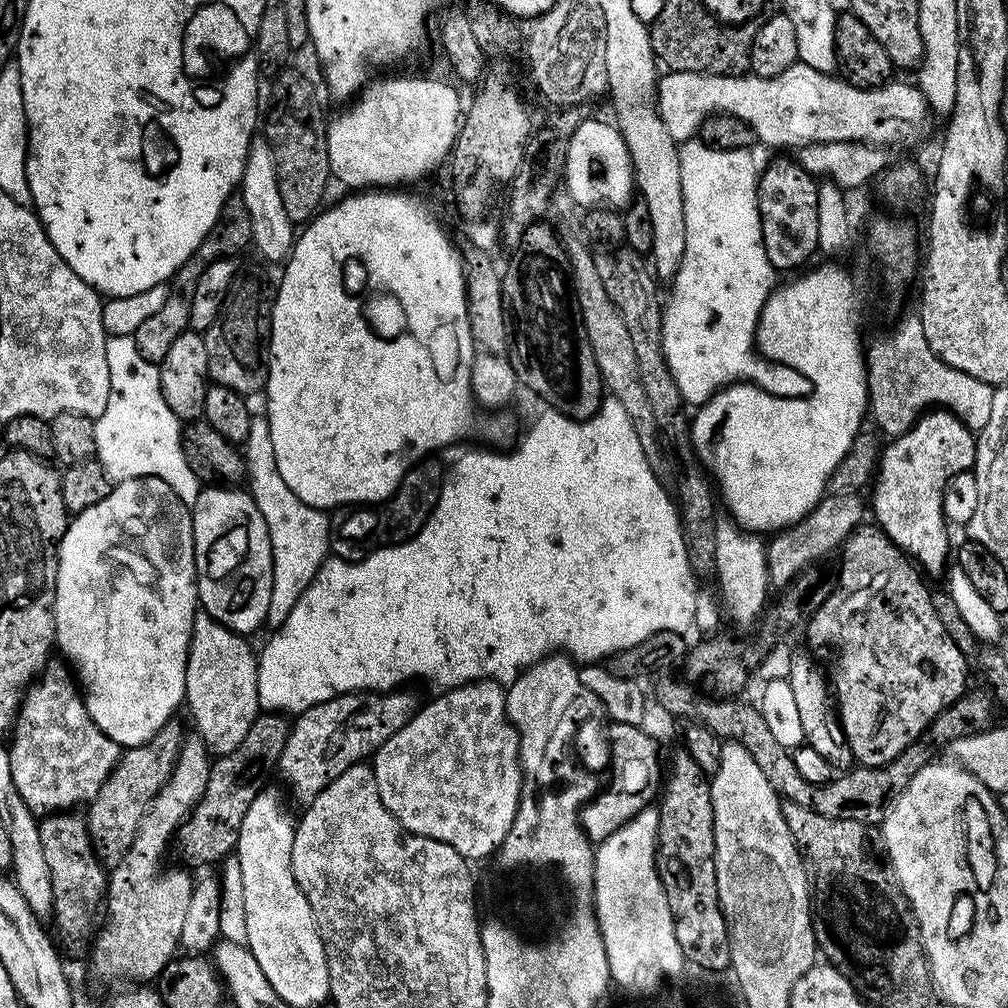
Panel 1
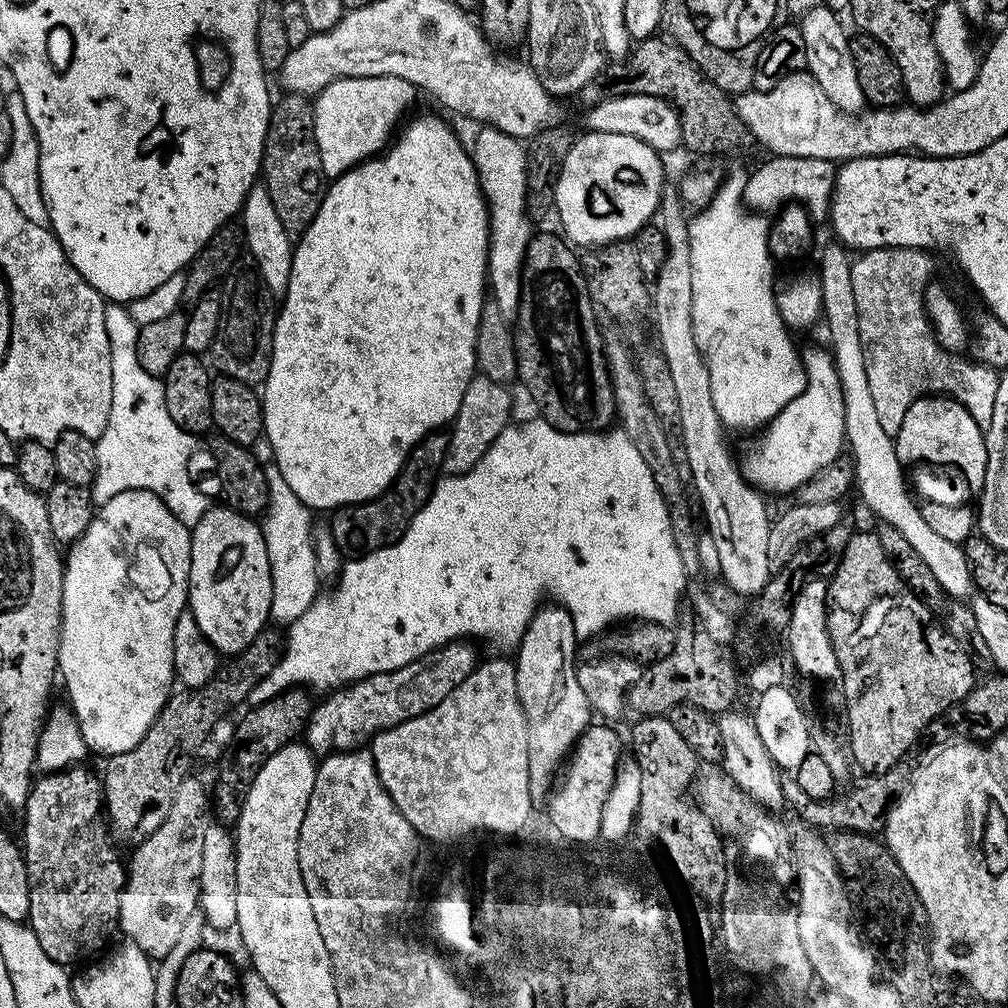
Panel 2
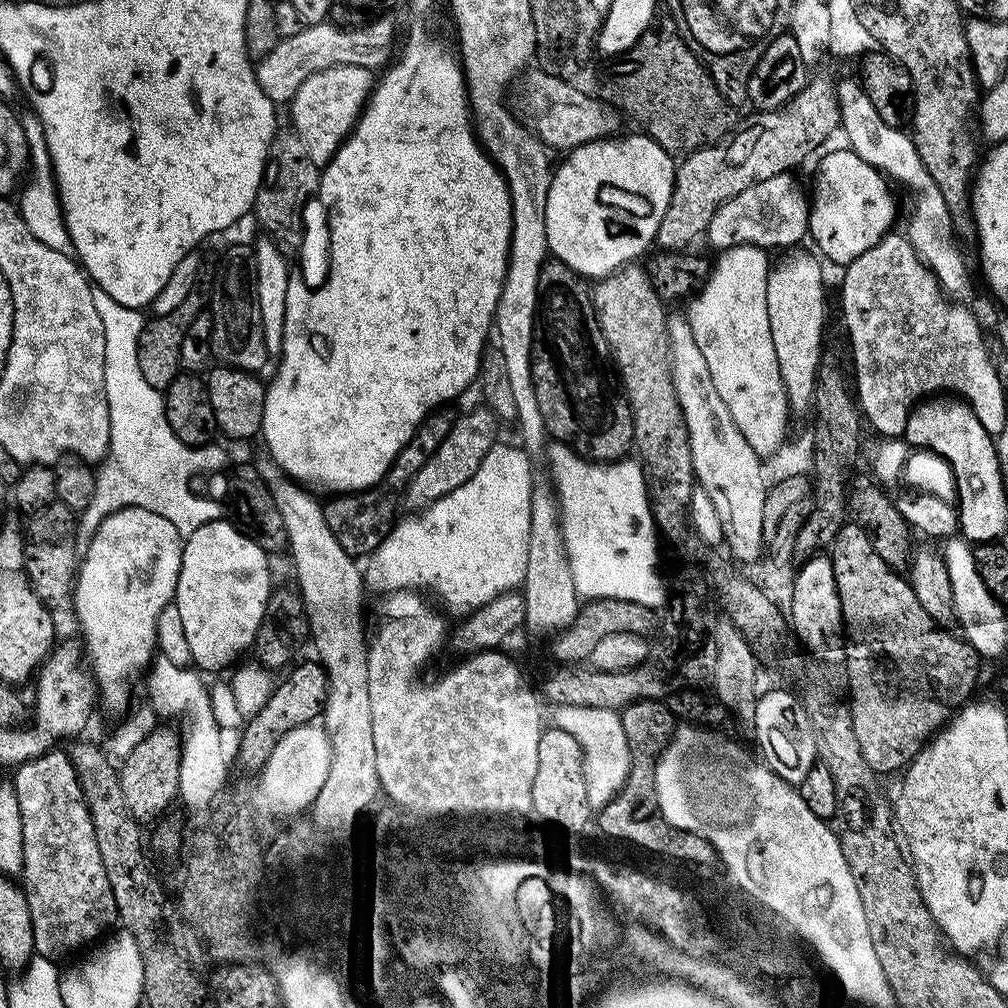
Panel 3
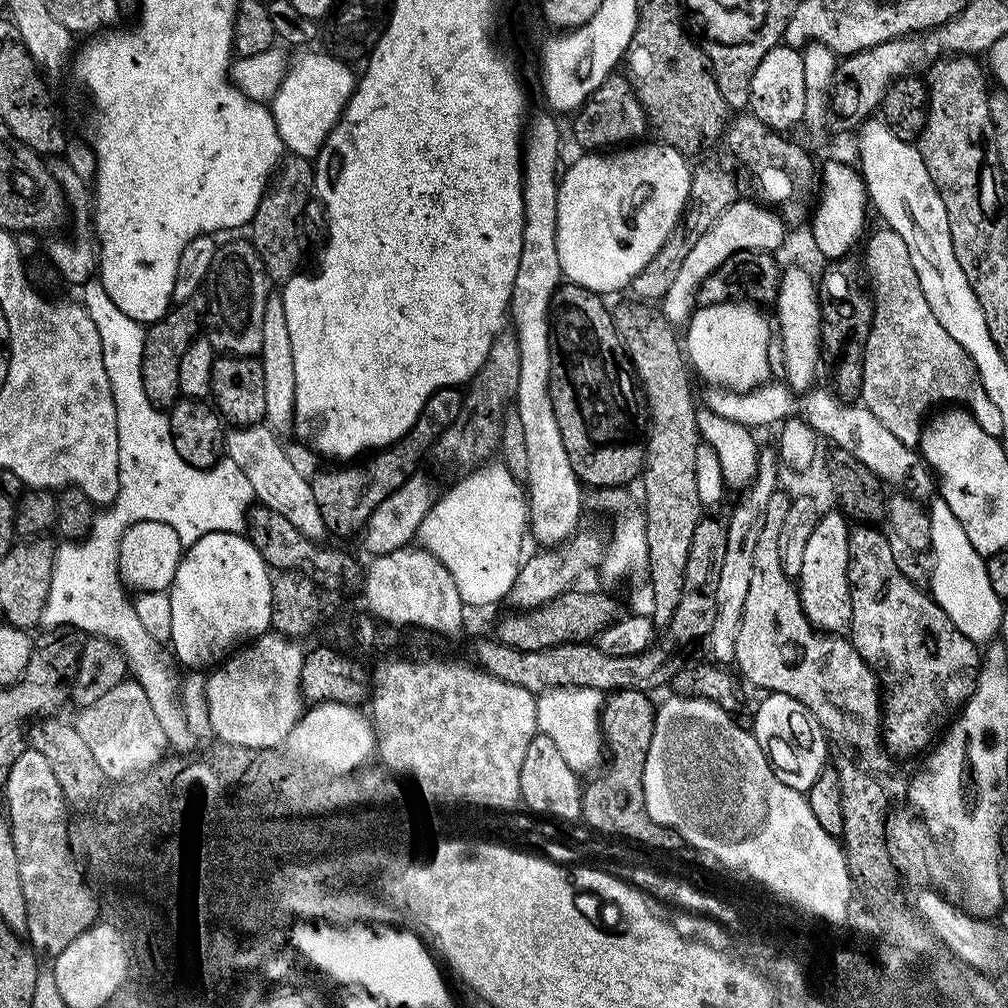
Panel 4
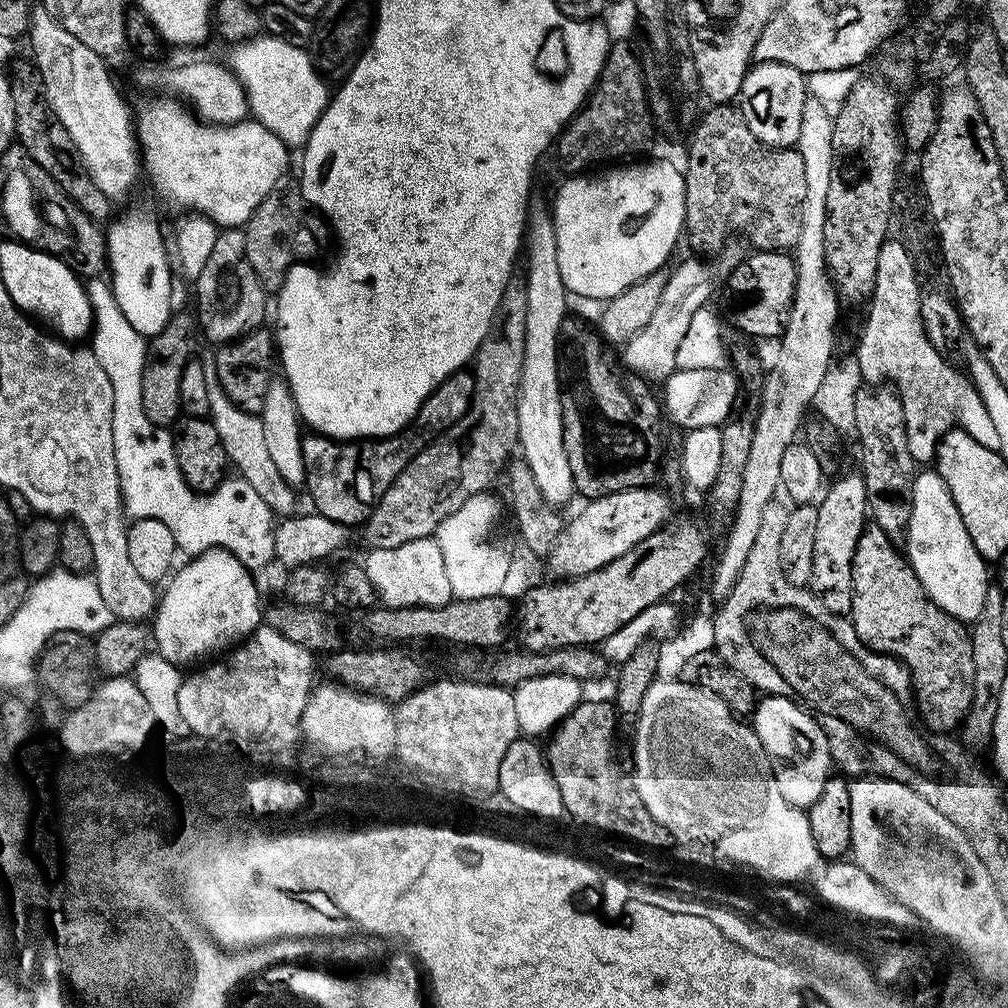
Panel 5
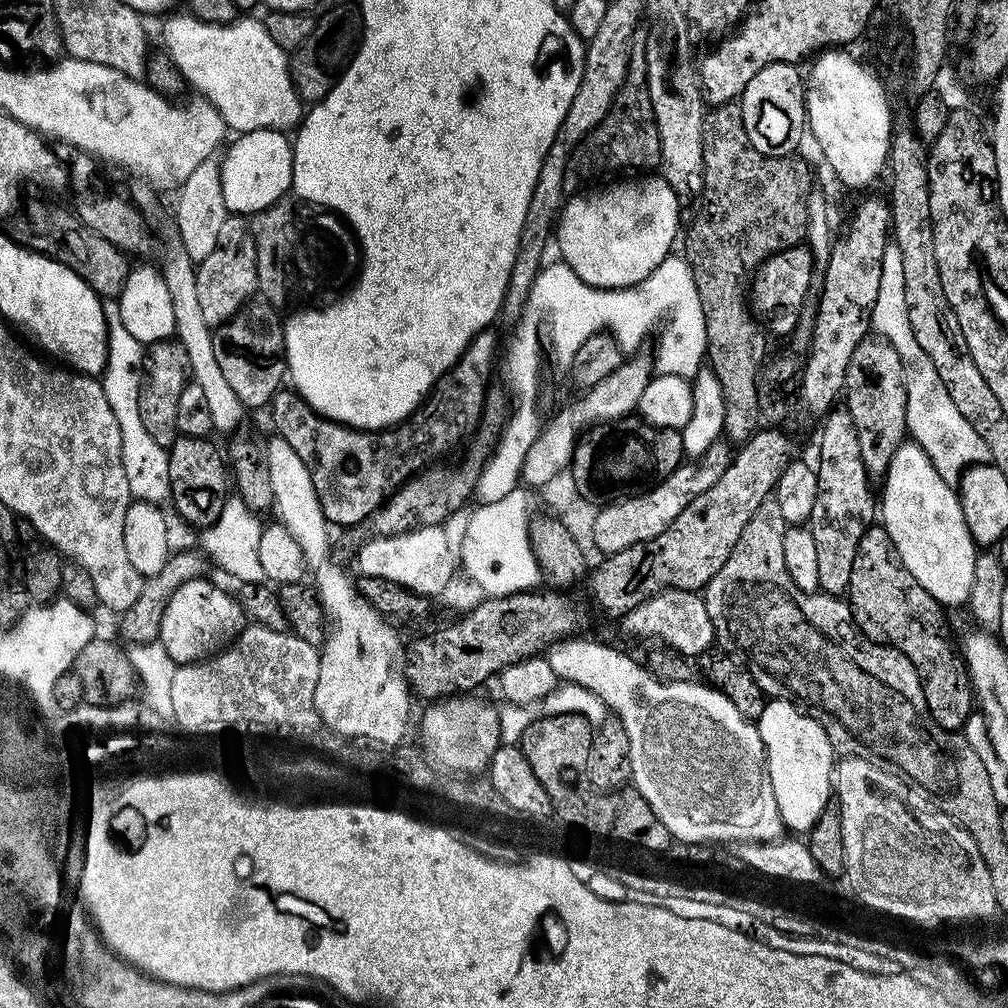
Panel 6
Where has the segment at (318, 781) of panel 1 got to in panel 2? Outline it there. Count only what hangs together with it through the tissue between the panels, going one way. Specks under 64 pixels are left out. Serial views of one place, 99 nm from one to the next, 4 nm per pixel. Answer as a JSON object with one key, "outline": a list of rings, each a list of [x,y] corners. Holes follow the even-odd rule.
{"outline":[[[451,640],[433,652],[411,660],[398,670],[368,676],[341,686],[317,703],[306,725],[306,743],[313,753],[331,754],[363,749],[378,732],[393,728],[410,718],[418,718],[442,702],[478,666],[475,643]]]}

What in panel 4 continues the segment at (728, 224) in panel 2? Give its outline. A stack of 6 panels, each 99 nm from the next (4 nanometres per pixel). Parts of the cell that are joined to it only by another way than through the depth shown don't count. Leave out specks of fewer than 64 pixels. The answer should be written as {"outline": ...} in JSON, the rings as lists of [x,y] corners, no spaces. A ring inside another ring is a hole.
{"outline":[[[743,299],[728,300],[724,304],[706,304],[697,307],[686,324],[686,360],[712,386],[727,388],[730,392],[750,392],[767,383],[772,372],[768,357],[768,343],[773,343],[774,332],[770,320],[757,305]]]}

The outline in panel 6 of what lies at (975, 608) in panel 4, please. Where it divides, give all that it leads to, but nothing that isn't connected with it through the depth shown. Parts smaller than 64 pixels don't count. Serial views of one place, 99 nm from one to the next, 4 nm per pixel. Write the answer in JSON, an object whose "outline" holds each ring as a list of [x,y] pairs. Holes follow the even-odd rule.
{"outline":[[[914,442],[900,445],[890,462],[882,487],[884,493],[879,493],[878,496],[878,516],[886,534],[890,534],[890,542],[894,542],[906,570],[910,570],[910,574],[918,578],[918,586],[922,586],[922,590],[930,593],[941,606],[967,605],[970,586],[974,582],[974,562],[978,555],[978,546],[972,541],[972,535],[966,526],[957,489],[942,482],[942,477],[938,475],[938,470],[934,470],[928,455]]]}

